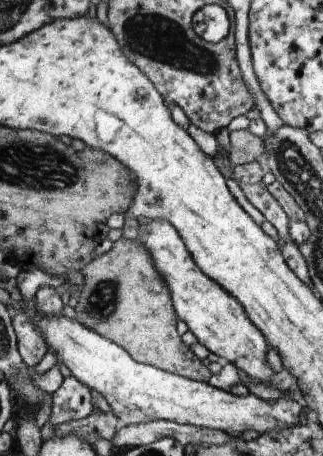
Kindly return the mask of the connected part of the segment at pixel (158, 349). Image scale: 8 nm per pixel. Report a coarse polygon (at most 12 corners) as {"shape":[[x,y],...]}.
{"shape":[[142,243],[84,264],[74,312],[135,361],[208,383]]}

